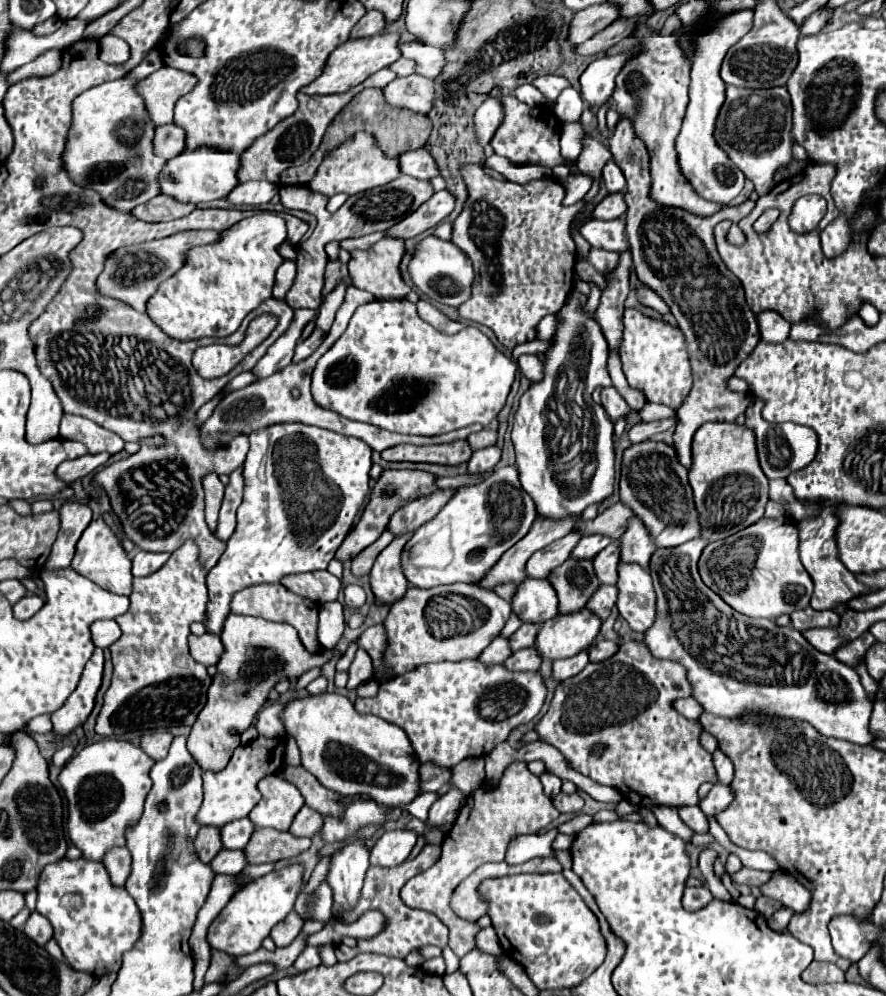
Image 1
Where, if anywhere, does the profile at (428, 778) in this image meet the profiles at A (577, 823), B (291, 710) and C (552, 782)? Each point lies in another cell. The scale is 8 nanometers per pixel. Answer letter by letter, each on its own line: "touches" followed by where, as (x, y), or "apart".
A: apart
B: touches (419, 778)
C: apart

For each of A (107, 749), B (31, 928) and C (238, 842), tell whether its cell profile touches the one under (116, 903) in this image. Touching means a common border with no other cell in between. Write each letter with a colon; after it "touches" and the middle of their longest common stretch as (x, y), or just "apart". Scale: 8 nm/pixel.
A: touches (91, 860)
B: touches (48, 921)
C: apart

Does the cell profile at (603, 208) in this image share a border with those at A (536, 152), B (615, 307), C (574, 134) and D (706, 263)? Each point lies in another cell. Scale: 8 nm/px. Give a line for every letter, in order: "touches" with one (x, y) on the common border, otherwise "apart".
A: apart
B: apart
C: apart
D: touches (626, 205)

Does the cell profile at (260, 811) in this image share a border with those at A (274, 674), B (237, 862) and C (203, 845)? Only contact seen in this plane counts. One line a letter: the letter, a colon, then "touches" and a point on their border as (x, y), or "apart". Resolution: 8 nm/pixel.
A: apart
B: apart
C: apart

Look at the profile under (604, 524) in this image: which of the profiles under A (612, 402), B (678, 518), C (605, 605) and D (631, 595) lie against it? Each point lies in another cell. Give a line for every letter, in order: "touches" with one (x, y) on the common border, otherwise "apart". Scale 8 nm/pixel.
A: apart
B: touches (627, 506)
C: apart
D: apart

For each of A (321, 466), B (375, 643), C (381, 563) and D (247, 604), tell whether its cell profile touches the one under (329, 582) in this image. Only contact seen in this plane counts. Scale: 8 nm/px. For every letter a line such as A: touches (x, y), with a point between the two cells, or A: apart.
A: touches (301, 572)
B: apart
C: apart
D: touches (297, 594)

